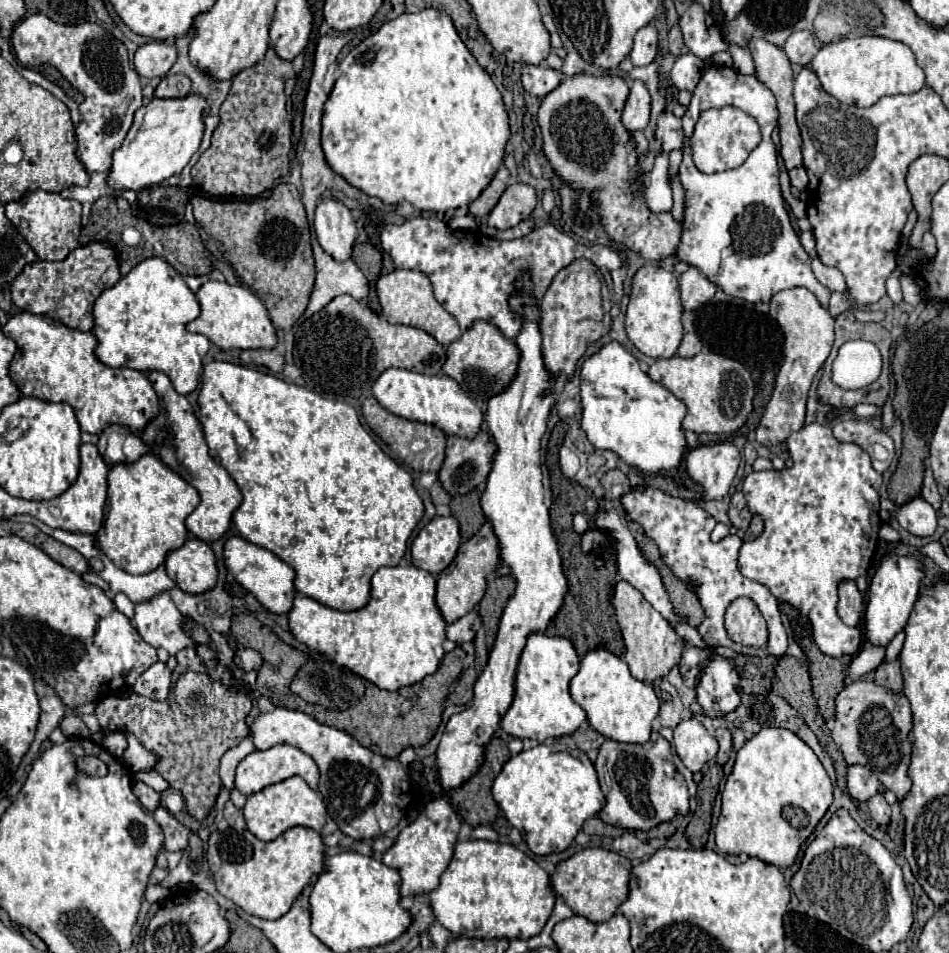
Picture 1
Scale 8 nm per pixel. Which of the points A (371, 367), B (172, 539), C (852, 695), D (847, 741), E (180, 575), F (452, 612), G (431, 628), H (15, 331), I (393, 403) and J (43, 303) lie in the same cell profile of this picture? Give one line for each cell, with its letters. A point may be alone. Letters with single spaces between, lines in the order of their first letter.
A
B
C D
E
F
G
H
I
J

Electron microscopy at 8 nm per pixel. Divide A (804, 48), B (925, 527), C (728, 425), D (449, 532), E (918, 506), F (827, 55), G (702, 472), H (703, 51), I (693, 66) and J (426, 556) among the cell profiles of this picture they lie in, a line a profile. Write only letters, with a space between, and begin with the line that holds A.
A
B E
C
D J
F
G
H
I

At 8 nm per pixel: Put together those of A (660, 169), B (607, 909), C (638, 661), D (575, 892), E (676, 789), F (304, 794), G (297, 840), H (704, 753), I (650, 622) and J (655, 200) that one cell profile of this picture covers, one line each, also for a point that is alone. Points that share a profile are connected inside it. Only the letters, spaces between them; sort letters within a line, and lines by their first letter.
A J
B D
C I
E
F
G
H

